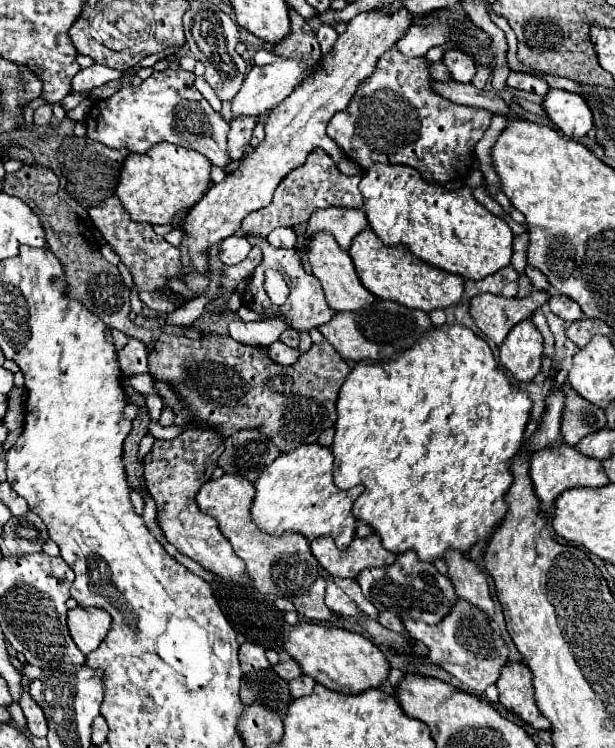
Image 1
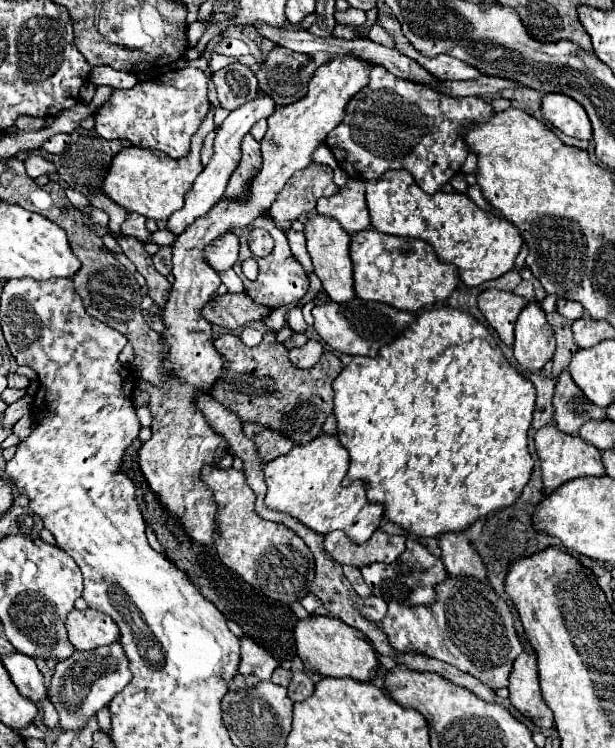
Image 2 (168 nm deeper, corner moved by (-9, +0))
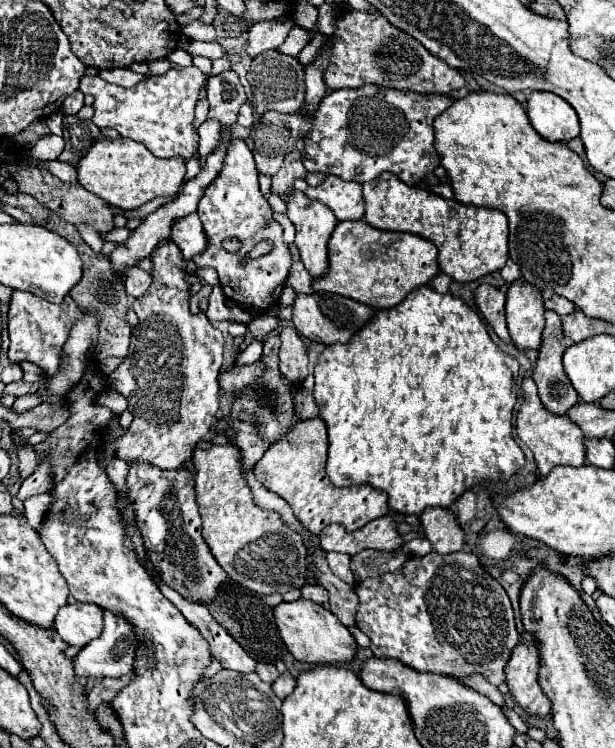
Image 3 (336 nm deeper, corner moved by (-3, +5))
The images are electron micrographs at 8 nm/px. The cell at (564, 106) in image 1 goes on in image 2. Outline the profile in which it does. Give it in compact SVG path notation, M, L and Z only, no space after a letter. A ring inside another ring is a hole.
M544 95L540 111L542 117L554 129L560 129L564 135L586 141L592 139L592 127L588 123L588 115L584 115L584 107L580 107L580 103L576 103L574 99L568 99L568 95Z

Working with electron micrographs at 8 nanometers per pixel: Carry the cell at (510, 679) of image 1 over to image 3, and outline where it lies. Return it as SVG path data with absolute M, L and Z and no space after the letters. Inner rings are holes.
M520 642L506 664L506 684L516 704L532 714L546 716L550 702L538 686L538 648L534 642Z

